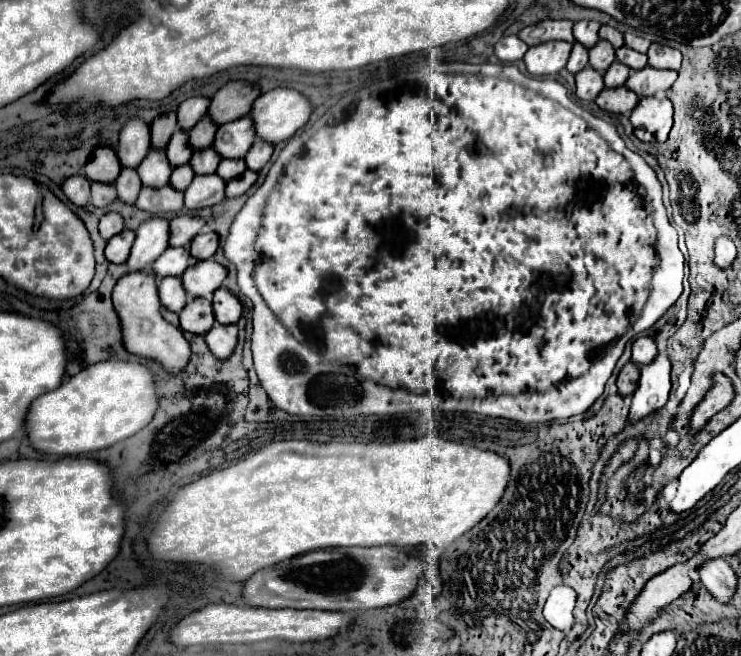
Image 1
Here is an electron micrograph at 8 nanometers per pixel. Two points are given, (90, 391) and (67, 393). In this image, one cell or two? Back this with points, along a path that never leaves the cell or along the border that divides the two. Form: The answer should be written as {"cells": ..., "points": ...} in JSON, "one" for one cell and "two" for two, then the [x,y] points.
{"cells":"one","points":[[86,404]]}

